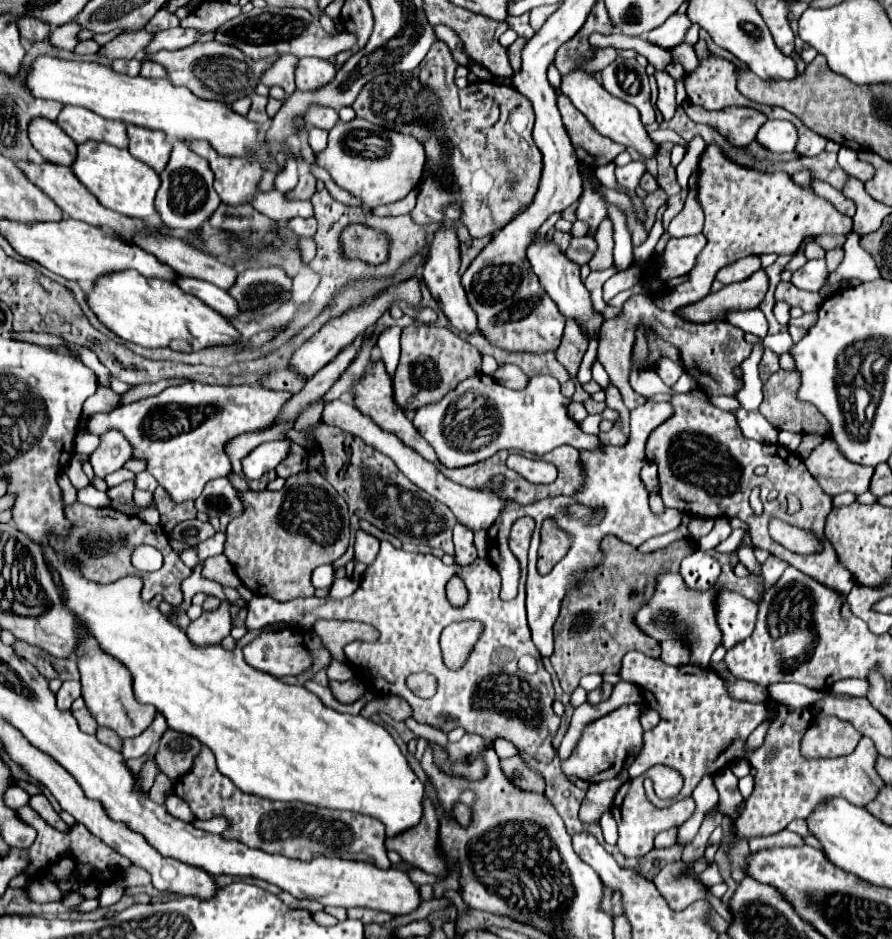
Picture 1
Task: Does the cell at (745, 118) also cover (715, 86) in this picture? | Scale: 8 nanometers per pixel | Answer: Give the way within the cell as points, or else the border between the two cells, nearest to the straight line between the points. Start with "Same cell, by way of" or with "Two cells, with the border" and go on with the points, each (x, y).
Two cells, with the border (687, 100), (689, 100), (690, 103), (703, 107), (707, 110), (720, 110), (725, 109), (726, 107), (733, 106), (755, 108)

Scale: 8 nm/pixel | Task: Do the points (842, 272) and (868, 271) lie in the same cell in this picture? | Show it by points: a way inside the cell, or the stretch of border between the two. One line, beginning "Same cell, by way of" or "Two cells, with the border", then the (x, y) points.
Same cell, by way of (855, 266)

